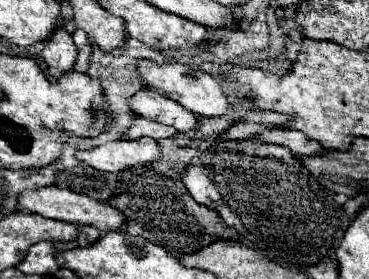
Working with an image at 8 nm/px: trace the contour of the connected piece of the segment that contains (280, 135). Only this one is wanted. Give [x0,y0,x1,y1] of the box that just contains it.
[256,130,322,156]

